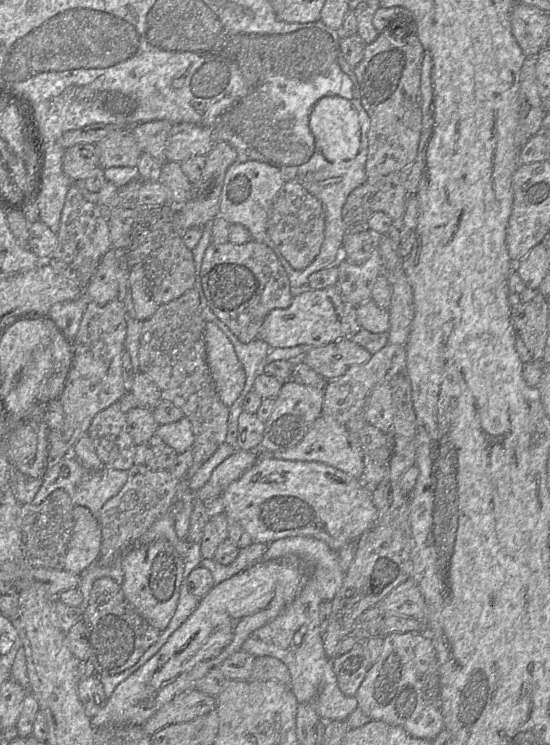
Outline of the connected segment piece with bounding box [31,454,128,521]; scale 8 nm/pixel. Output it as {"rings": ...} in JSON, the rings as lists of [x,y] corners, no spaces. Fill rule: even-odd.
{"rings":[[[72,454],[65,455],[57,463],[48,463],[47,470],[43,476],[43,483],[33,501],[34,505],[41,504],[52,492],[57,489],[65,490],[74,506],[87,507],[93,516],[99,521],[100,510],[112,497],[118,494],[128,479],[128,471],[118,470],[108,466],[95,471],[85,468]],[[66,465],[69,474],[64,474],[62,466]]]}

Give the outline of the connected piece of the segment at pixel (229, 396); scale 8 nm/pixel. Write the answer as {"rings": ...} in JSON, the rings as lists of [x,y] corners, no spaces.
{"rings":[[[206,322],[205,342],[207,363],[216,392],[230,408],[245,385],[245,372],[233,344],[213,322]]]}

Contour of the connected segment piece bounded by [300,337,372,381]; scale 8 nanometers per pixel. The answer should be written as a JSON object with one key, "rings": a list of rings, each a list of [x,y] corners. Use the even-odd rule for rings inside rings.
{"rings":[[[344,337],[323,346],[308,348],[300,361],[329,381],[341,377],[353,365],[367,363],[371,357],[366,349]]]}

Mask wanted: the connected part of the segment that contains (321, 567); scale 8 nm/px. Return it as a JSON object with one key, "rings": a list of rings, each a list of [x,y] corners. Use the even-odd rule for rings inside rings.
{"rings":[[[305,536],[282,538],[268,544],[263,560],[291,559],[306,563],[310,567],[308,579],[298,596],[277,617],[256,629],[243,642],[241,650],[257,656],[272,656],[281,660],[291,674],[290,688],[299,703],[308,702],[312,705],[323,721],[347,720],[350,713],[358,707],[356,696],[346,696],[339,689],[337,676],[333,669],[332,659],[324,650],[323,634],[320,627],[319,605],[323,601],[332,601],[342,586],[345,573],[338,563],[338,552],[332,550],[324,541]]]}

